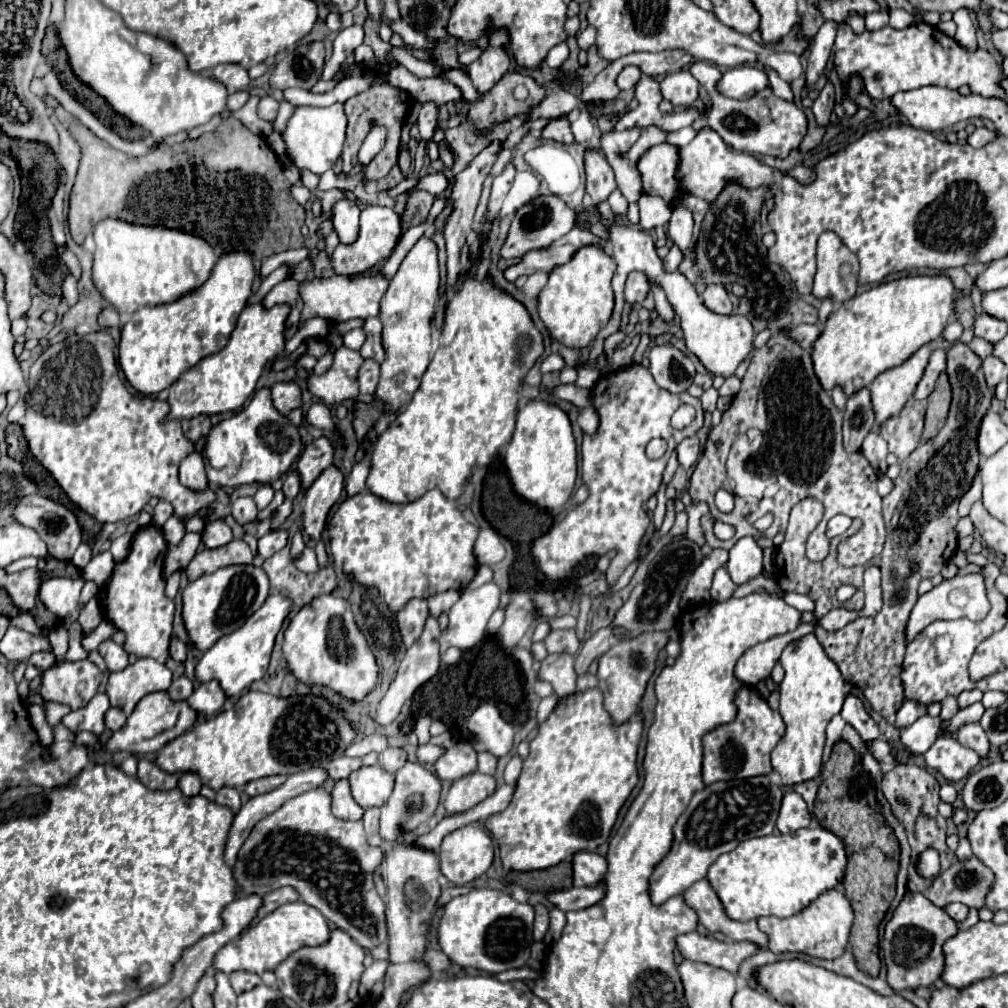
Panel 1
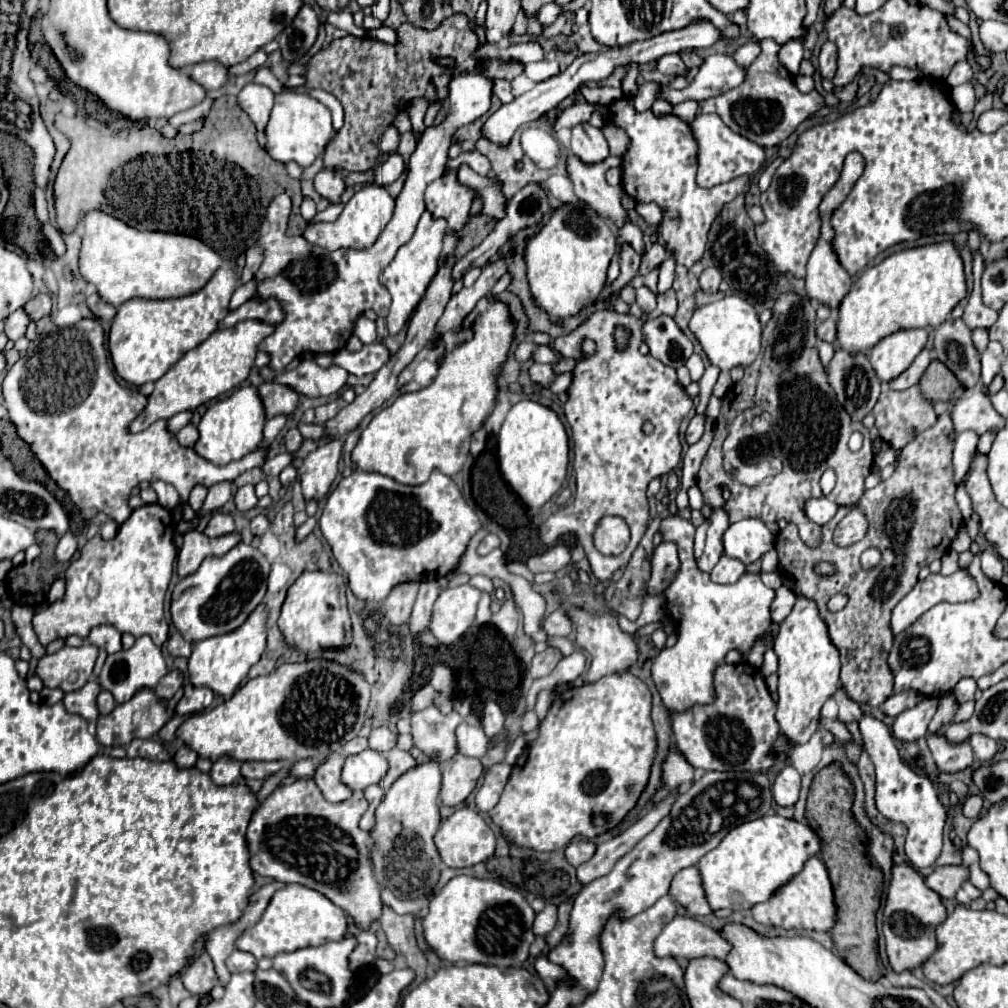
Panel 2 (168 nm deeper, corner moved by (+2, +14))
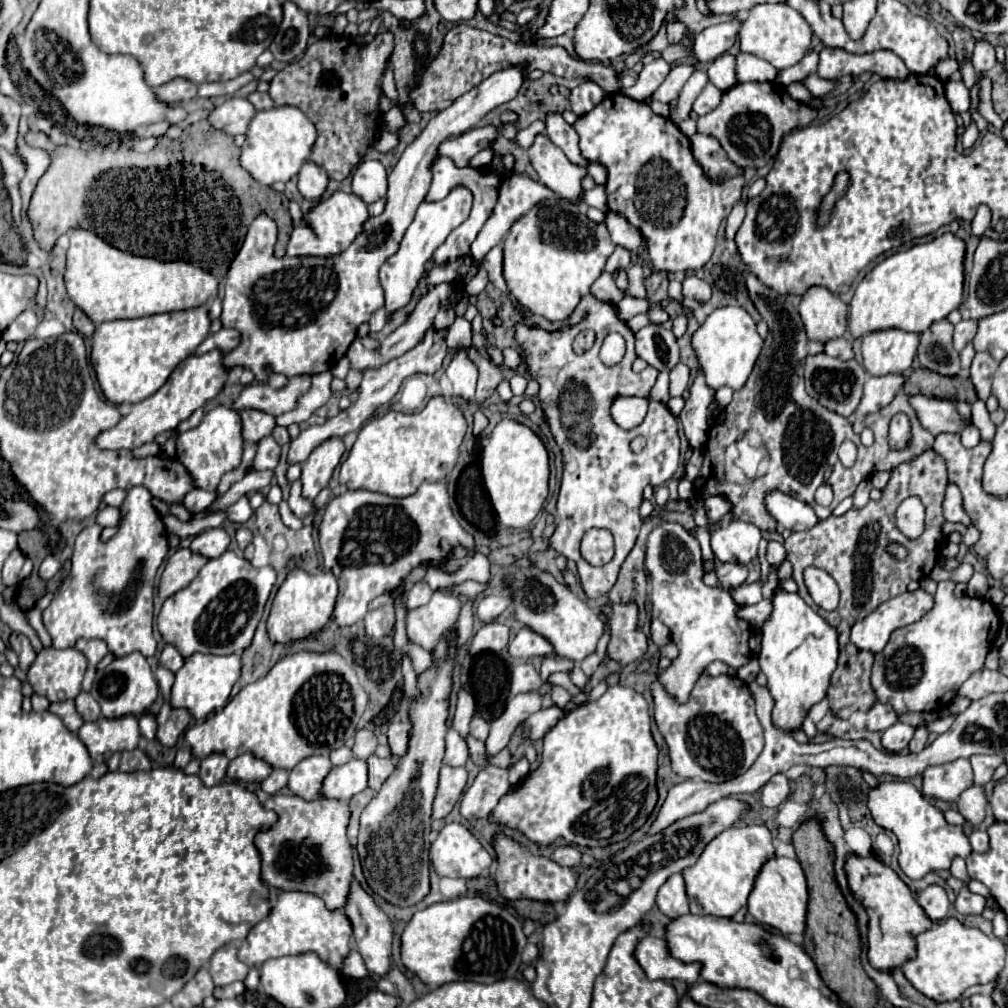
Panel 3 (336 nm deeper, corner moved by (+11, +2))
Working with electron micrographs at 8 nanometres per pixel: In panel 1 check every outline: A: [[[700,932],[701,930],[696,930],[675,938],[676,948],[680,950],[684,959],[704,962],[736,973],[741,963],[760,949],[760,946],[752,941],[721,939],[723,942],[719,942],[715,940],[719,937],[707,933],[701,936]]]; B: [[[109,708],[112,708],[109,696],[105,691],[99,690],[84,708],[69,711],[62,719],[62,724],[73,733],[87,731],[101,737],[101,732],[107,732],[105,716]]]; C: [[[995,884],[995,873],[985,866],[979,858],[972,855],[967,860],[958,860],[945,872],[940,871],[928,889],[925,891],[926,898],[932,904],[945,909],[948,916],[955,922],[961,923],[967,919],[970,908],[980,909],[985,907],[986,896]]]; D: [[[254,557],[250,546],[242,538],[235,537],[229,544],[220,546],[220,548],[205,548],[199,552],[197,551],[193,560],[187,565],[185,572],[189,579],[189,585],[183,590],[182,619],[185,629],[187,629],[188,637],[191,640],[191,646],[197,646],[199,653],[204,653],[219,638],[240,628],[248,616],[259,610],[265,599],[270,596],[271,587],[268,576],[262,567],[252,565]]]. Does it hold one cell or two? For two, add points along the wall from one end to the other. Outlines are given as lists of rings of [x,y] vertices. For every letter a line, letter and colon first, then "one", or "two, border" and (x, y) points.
A: one
B: one
C: two, border (943, 908), (952, 902), (964, 903), (969, 908)
D: two, border (251, 564), (225, 565), (215, 571), (203, 573), (189, 581)

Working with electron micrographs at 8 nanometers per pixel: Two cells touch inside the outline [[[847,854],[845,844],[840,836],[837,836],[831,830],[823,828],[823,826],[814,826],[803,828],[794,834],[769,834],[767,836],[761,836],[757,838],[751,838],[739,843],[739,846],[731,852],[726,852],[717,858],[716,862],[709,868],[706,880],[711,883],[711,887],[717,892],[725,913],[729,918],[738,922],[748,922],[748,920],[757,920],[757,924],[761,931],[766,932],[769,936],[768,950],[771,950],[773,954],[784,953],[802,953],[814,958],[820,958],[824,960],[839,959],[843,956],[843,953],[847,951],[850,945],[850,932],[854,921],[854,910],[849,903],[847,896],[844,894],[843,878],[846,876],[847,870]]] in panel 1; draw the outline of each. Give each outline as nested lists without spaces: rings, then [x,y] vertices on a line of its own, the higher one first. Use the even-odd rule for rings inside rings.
[[[823,826],[803,828],[794,834],[769,834],[751,838],[739,843],[731,852],[726,852],[717,858],[709,868],[706,880],[717,892],[725,913],[729,918],[738,922],[758,920],[763,916],[789,918],[803,912],[807,906],[819,899],[823,892],[843,885],[847,870],[847,854],[845,844],[840,836]]]
[[[837,887],[819,895],[803,912],[778,918],[777,916],[763,916],[757,920],[761,931],[769,936],[768,950],[773,954],[802,953],[824,960],[839,959],[850,945],[850,932],[854,921],[854,910],[849,903],[844,889]]]

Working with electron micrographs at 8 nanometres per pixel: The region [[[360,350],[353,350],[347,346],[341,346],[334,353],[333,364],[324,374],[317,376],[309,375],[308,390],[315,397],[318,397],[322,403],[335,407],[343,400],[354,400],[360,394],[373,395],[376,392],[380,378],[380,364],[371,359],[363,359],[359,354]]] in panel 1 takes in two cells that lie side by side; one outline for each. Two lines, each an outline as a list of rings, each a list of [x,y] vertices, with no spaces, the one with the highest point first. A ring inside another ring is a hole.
[[[345,345],[336,350],[329,370],[319,376],[314,373],[309,375],[309,392],[331,407],[335,407],[343,400],[357,398],[360,393],[358,375],[364,362],[359,351]]]
[[[364,359],[358,375],[360,394],[373,395],[380,378],[380,364],[375,360]]]

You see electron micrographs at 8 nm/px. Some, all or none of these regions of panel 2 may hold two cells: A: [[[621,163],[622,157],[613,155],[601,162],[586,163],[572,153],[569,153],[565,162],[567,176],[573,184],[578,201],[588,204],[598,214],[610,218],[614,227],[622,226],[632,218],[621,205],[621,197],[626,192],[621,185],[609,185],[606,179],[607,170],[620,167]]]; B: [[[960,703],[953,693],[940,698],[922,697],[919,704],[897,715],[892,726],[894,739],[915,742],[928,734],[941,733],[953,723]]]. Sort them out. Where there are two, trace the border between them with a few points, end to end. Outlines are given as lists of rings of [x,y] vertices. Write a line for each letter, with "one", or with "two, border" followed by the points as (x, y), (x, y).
A: one
B: two, border (940, 698), (936, 712), (927, 725), (928, 733)

